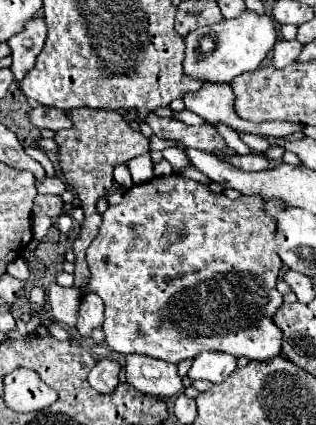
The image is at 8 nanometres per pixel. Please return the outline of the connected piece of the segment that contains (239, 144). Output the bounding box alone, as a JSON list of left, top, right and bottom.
[216,123,252,155]

